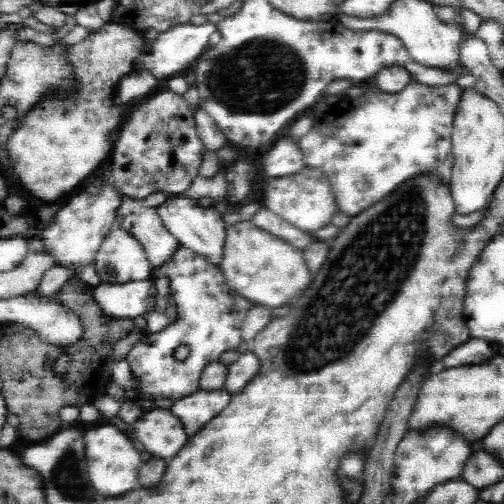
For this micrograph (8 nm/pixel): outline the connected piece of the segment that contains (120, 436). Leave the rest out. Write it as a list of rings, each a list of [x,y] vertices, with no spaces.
[[[98,423],[86,427],[83,433],[85,457],[88,465],[91,487],[96,493],[110,496],[122,496],[132,488],[139,486],[138,476],[143,465],[140,452],[132,444],[127,433],[120,432],[114,425]]]

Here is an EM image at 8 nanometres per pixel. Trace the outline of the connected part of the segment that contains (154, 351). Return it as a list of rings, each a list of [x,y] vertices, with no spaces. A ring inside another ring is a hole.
[[[178,244],[177,252],[160,272],[155,271],[152,272],[152,281],[158,273],[169,277],[168,292],[174,298],[176,320],[168,323],[160,332],[146,333],[143,339],[133,344],[125,359],[131,368],[132,386],[135,387],[134,399],[168,398],[173,402],[198,391],[198,382],[204,367],[218,361],[226,350],[238,348],[241,342],[240,327],[254,304],[228,286],[219,266],[208,263],[202,256],[181,244]],[[182,344],[186,344],[190,352],[185,360],[178,361],[174,358],[174,350]]]

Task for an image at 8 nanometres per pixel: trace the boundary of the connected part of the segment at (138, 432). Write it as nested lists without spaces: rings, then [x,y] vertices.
[[[166,409],[144,411],[132,424],[135,440],[143,444],[143,449],[160,459],[175,457],[189,441],[182,421]]]

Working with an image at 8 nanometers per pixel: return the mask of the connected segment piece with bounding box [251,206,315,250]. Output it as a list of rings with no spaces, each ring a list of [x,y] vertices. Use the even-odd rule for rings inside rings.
[[[261,206],[253,214],[251,221],[252,224],[255,224],[260,230],[276,238],[281,238],[300,250],[304,250],[304,248],[315,239],[313,234],[305,233],[299,228],[292,226],[292,224],[282,220],[277,214],[270,212],[270,210],[264,206]]]

